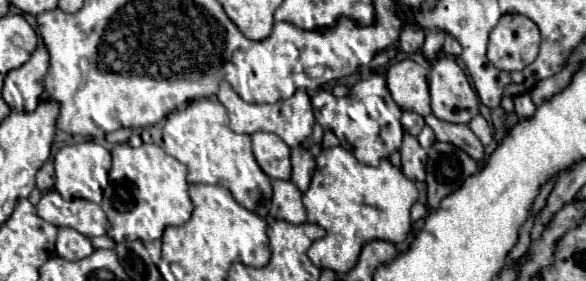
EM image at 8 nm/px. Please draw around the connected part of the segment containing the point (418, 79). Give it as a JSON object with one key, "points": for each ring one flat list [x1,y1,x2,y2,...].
{"points":[[413,59,397,61,387,71,387,87,393,101,403,111,415,111,419,115,429,115,429,89,427,89,427,71]]}

